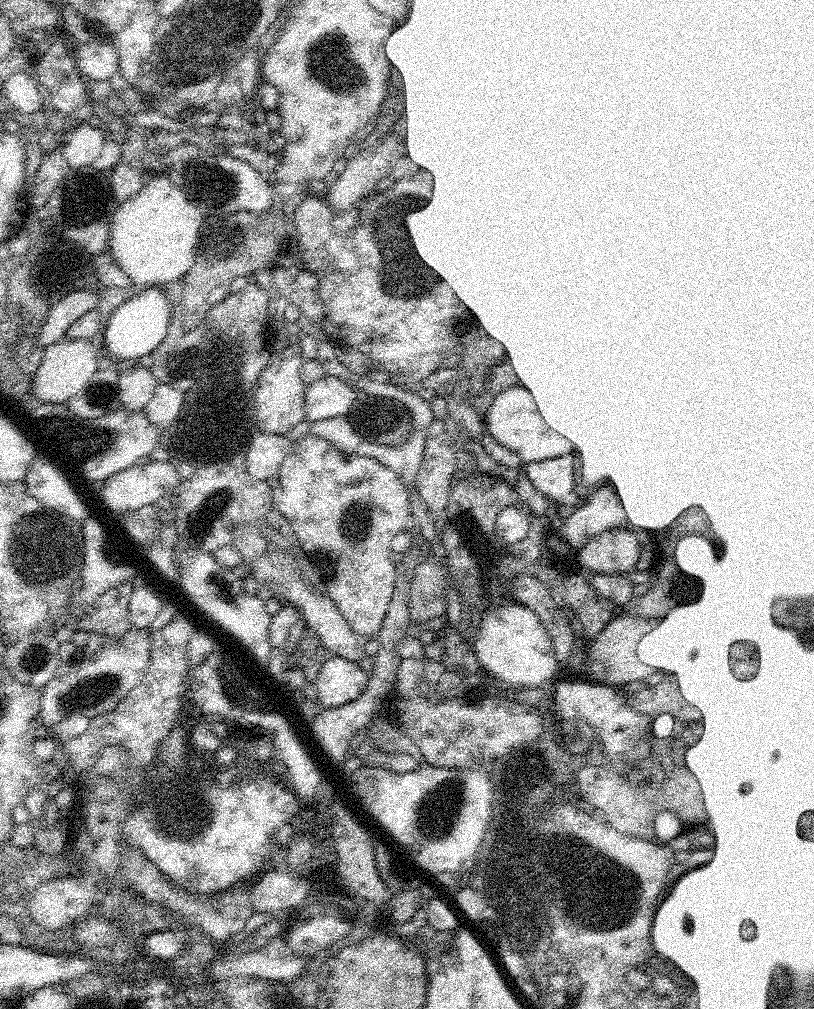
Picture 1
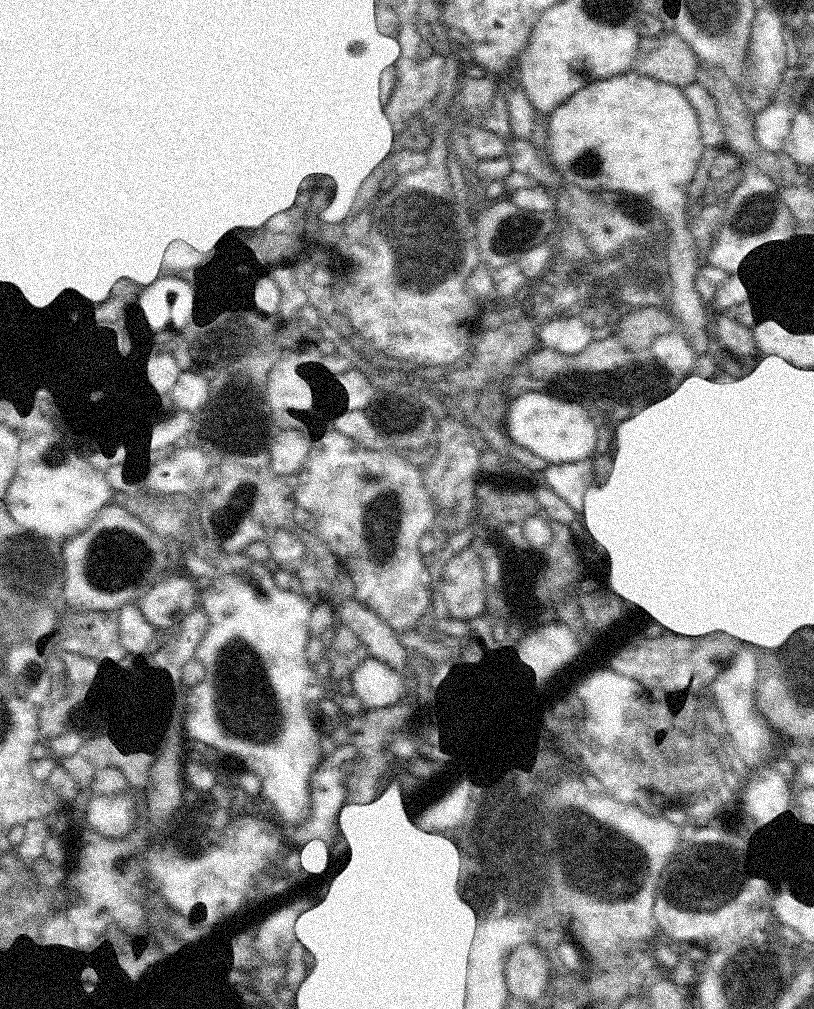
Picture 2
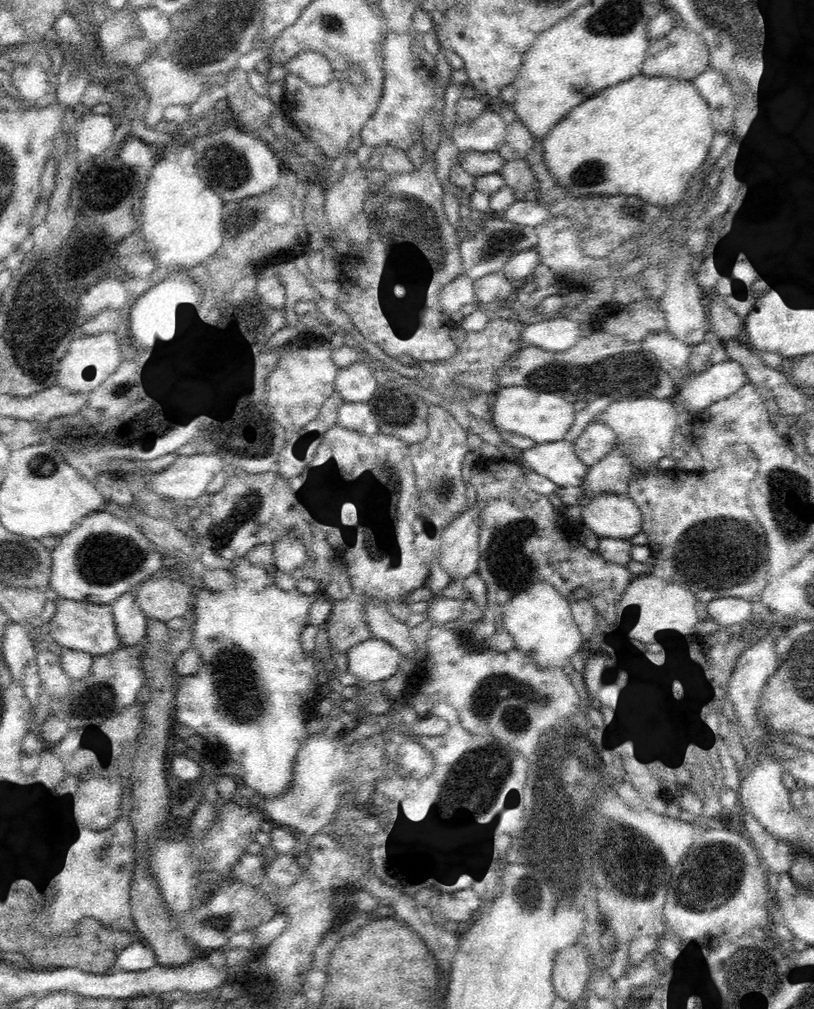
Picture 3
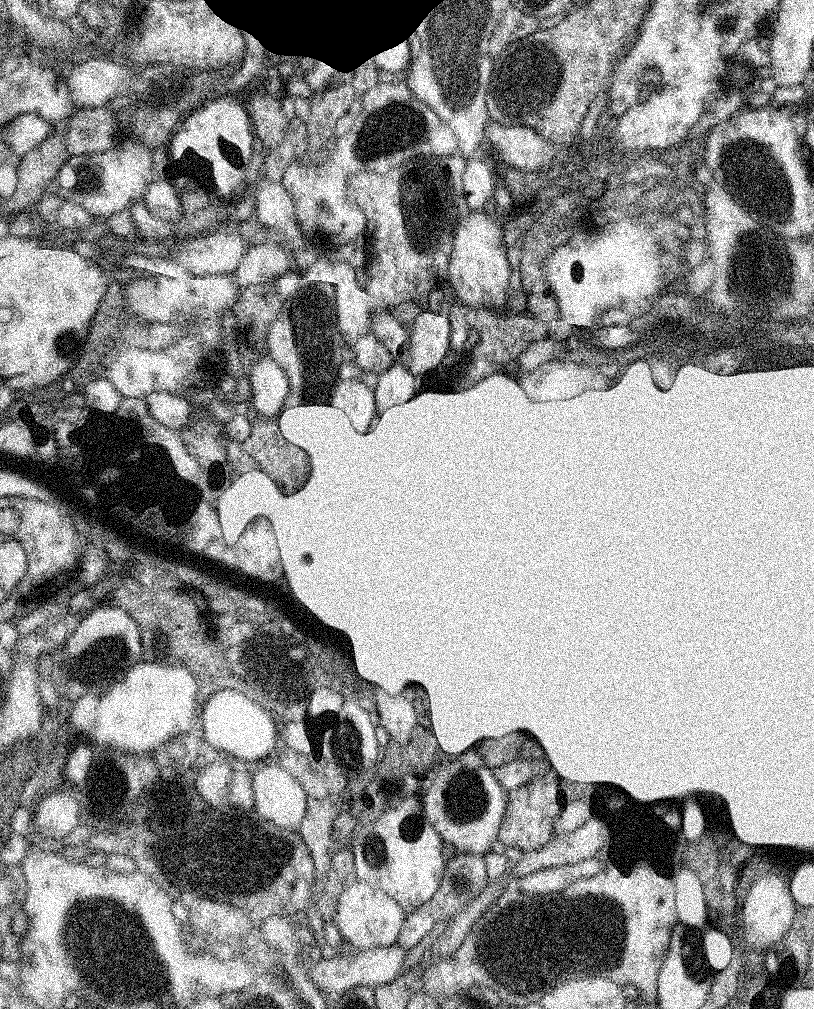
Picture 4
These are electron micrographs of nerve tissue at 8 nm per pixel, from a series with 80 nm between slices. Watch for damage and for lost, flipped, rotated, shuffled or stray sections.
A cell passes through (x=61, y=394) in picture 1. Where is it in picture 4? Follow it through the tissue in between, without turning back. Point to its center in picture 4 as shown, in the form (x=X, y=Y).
(x=279, y=796)

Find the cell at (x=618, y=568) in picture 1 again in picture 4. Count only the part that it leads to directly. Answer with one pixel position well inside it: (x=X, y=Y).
(x=430, y=337)

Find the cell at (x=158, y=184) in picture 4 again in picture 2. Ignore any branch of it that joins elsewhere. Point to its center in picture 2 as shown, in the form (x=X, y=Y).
(x=736, y=290)

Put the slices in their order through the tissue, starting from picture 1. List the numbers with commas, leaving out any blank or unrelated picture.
1, 2, 3, 4

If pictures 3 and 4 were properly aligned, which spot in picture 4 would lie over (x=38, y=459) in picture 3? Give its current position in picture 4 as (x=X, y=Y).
(x=369, y=855)

